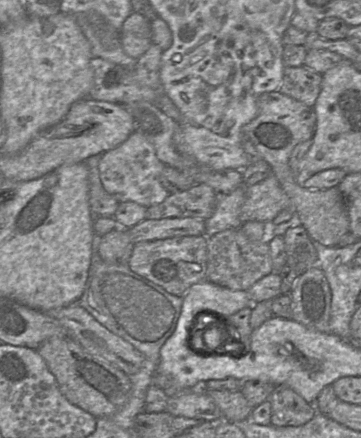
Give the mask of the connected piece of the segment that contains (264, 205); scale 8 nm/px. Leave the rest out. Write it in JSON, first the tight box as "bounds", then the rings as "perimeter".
{"bounds":[204,173,301,238],"perimeter":[[[272,173],[266,179],[251,186],[246,191],[239,187],[229,194],[217,193],[214,212],[210,218],[205,220],[204,236],[210,238],[225,230],[239,229],[243,224],[250,221],[272,222],[274,225],[276,216],[285,209],[291,210],[293,216],[289,221],[277,225],[273,230],[273,236],[283,236],[289,228],[301,226],[301,223],[294,212],[291,200],[282,189],[276,176]]]}

